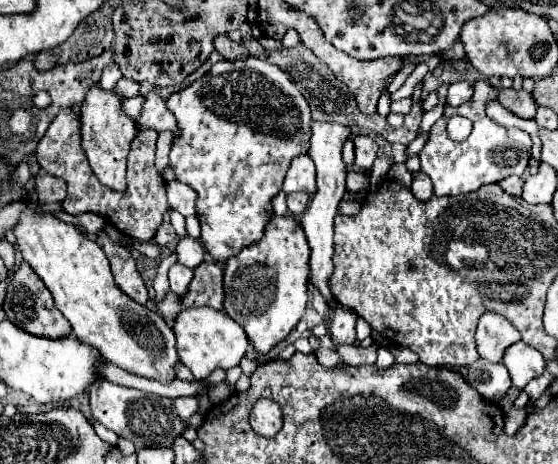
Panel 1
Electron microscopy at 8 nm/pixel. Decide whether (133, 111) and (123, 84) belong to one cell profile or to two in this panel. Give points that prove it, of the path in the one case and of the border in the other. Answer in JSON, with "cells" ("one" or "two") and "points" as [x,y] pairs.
{"cells":"two","points":[[124,99],[134,98],[135,96],[139,95]]}

